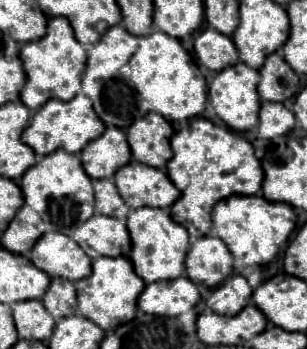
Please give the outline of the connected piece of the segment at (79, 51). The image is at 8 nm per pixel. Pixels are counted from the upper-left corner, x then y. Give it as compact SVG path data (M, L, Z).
M60 16L50 18L48 26L46 26L46 34L38 40L20 44L18 56L22 60L24 74L26 74L24 86L20 88L20 94L18 94L18 100L26 108L36 110L52 94L58 100L70 100L74 94L80 92L80 76L82 76L82 68L86 62L86 50L80 42L76 42L66 18L60 18Z

